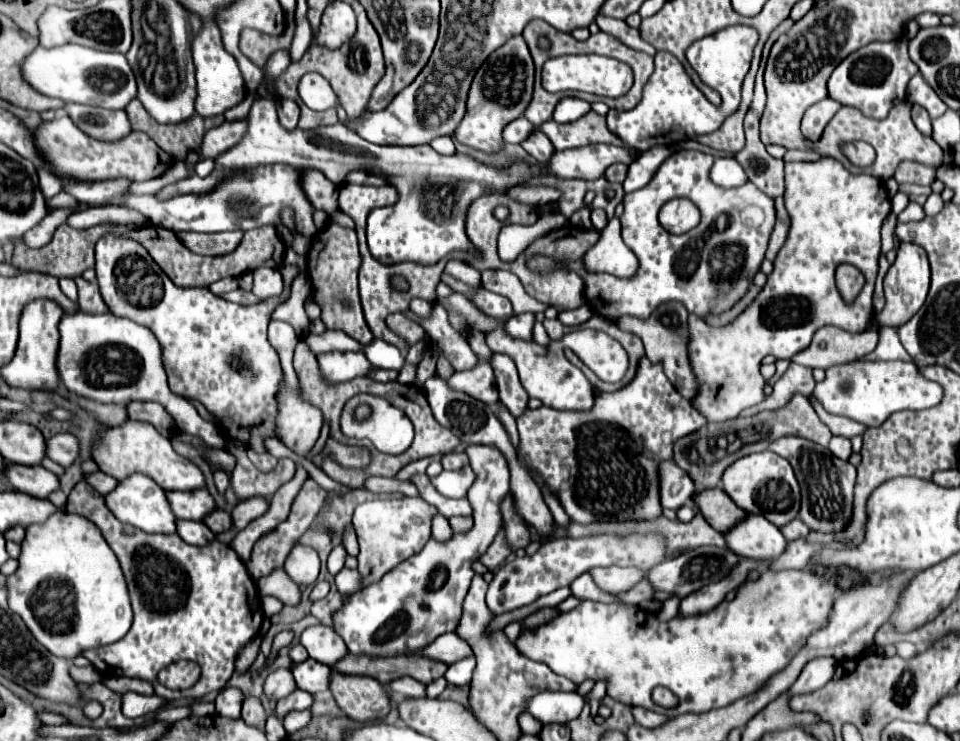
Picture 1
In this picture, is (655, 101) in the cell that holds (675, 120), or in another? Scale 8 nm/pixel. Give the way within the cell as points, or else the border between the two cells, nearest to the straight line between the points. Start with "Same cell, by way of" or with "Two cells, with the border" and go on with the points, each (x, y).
Same cell, by way of (677, 119), (666, 97)

